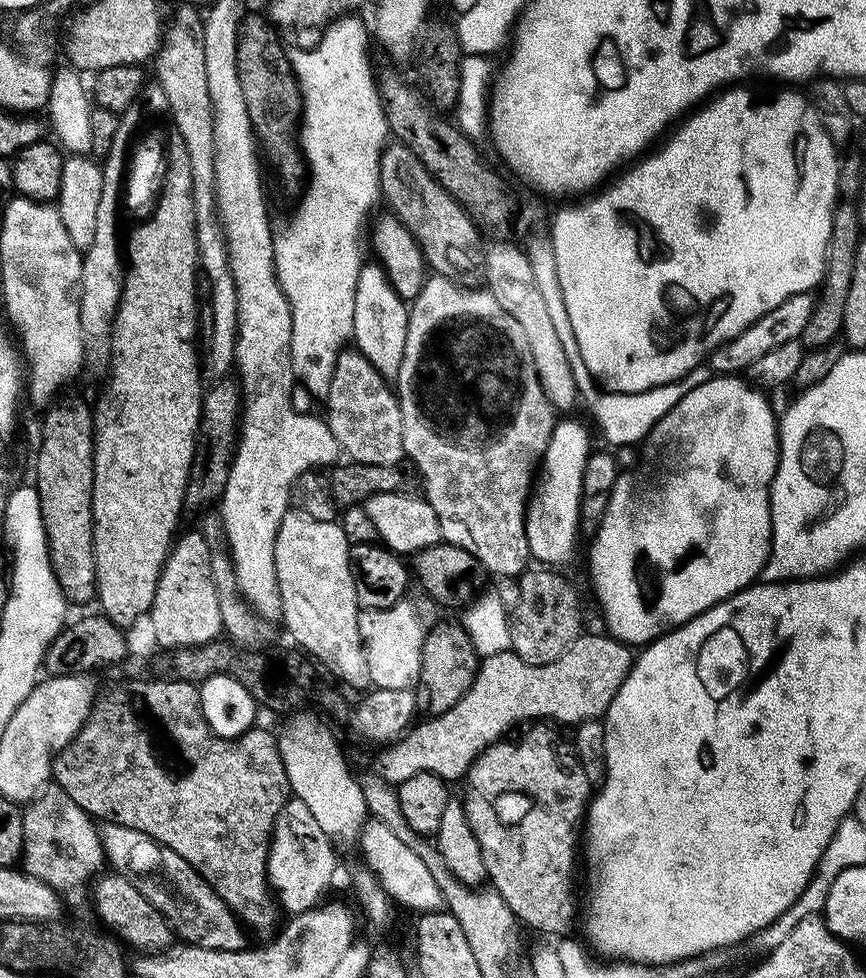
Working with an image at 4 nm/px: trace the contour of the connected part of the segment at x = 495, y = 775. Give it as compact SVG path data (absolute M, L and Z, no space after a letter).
M547 727L533 728L536 729L526 733L524 740L517 744L491 744L472 763L462 784L462 803L470 830L474 830L478 846L482 846L487 883L498 894L502 894L525 929L537 928L548 936L564 938L571 933L568 931L576 920L576 896L572 893L572 879L576 876L576 864L578 868L578 841L590 803L590 785L578 759L572 756L560 757L552 749L552 736L544 729Z

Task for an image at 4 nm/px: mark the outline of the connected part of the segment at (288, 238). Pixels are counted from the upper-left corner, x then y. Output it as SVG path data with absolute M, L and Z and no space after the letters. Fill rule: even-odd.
M349 14L333 20L314 47L296 48L290 56L304 99L298 139L310 175L296 213L288 224L279 225L272 241L276 277L291 308L293 377L320 398L327 397L337 354L351 339L354 290L362 263L360 227L381 199L380 153L390 136L368 62L370 28L358 17Z

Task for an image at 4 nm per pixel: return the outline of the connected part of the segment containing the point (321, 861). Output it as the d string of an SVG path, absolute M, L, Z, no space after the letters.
M293 799L290 808L293 808L296 813L292 813L291 810L285 811L276 821L276 829L272 832L272 846L268 849L268 882L279 907L285 913L295 914L308 912L325 899L324 891L331 886L332 879L336 876L336 852L332 849L333 841L324 833L322 826L314 822L314 814L306 810L306 802Z

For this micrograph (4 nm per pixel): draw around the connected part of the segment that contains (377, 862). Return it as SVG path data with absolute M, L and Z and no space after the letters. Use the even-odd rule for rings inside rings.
M377 822L365 823L363 840L363 863L375 874L378 882L399 907L401 904L402 907L416 912L415 914L435 912L441 907L438 882L434 882L430 870L426 870L426 862L422 862L422 858L418 858L418 854L414 854L414 850L410 850L410 846L406 846L406 842L402 842L402 838L398 838L398 834L390 830L390 826Z

